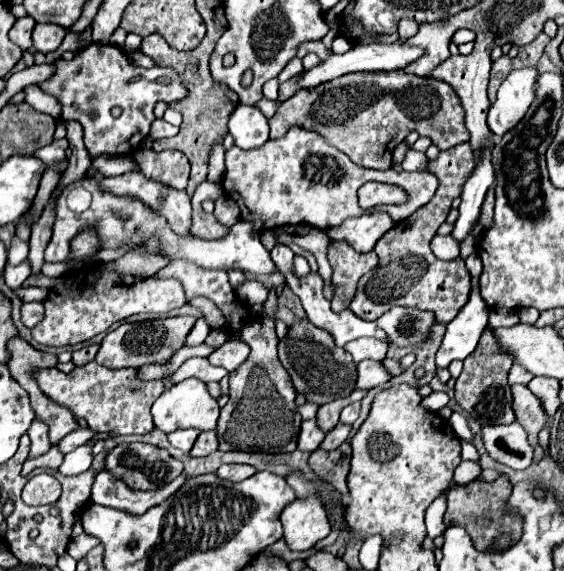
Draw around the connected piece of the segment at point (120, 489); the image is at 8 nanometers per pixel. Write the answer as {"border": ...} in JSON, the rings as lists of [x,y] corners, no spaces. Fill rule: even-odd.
{"border":[[[100,471],[92,485],[92,501],[114,507],[114,509],[128,511],[132,515],[140,515],[140,513],[146,513],[150,507],[166,501],[172,493],[176,493],[186,483],[186,479],[188,477],[182,473],[176,481],[164,485],[162,489],[134,491],[124,481],[110,475],[108,471]]]}

